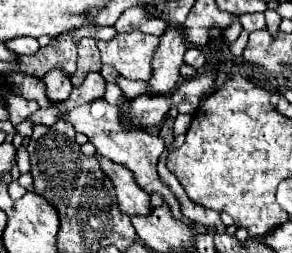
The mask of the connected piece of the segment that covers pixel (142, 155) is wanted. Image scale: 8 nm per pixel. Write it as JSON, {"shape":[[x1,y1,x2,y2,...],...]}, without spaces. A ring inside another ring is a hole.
{"shape":[[103,97,91,101,91,103,83,105,83,107,77,107,75,111,67,111,67,115,63,115,63,119,67,119,67,121,75,127,75,131,85,133,85,135,89,137,89,141,97,147,97,153,99,153,99,155,103,155,103,157,107,157,107,159,111,159,111,161,115,161,115,163,121,163,121,165,125,165,127,169,131,169,133,175,135,175,135,179,137,179,137,183,139,183,145,191,157,191,157,193,161,193,161,195,163,195,163,201,171,207,173,217,183,219,189,227,193,227,195,235,207,233,207,227,195,225,195,223,191,223,189,219,185,219,185,217,181,215,181,211,179,211,179,201,177,201,175,195,161,183,161,179,159,179,159,175,157,175,157,169,155,169,155,167,157,167,159,155,165,151,165,139,163,139,163,137,159,137,159,135,149,135,149,133,143,131,143,129,129,129,129,127,125,127,119,107,109,105]]}

